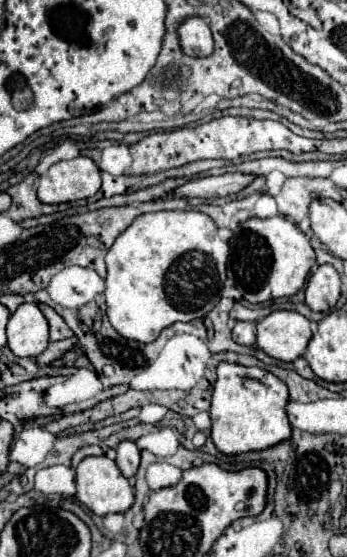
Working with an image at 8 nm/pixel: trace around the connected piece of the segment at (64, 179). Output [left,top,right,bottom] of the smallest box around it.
[37,156,101,204]

